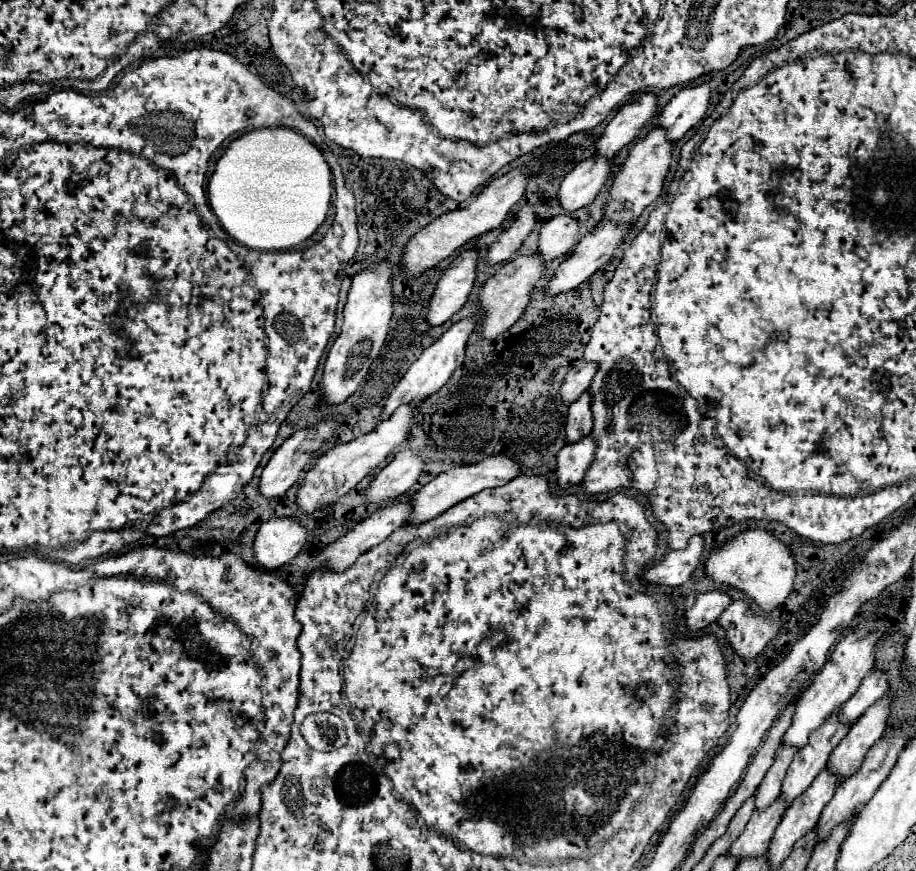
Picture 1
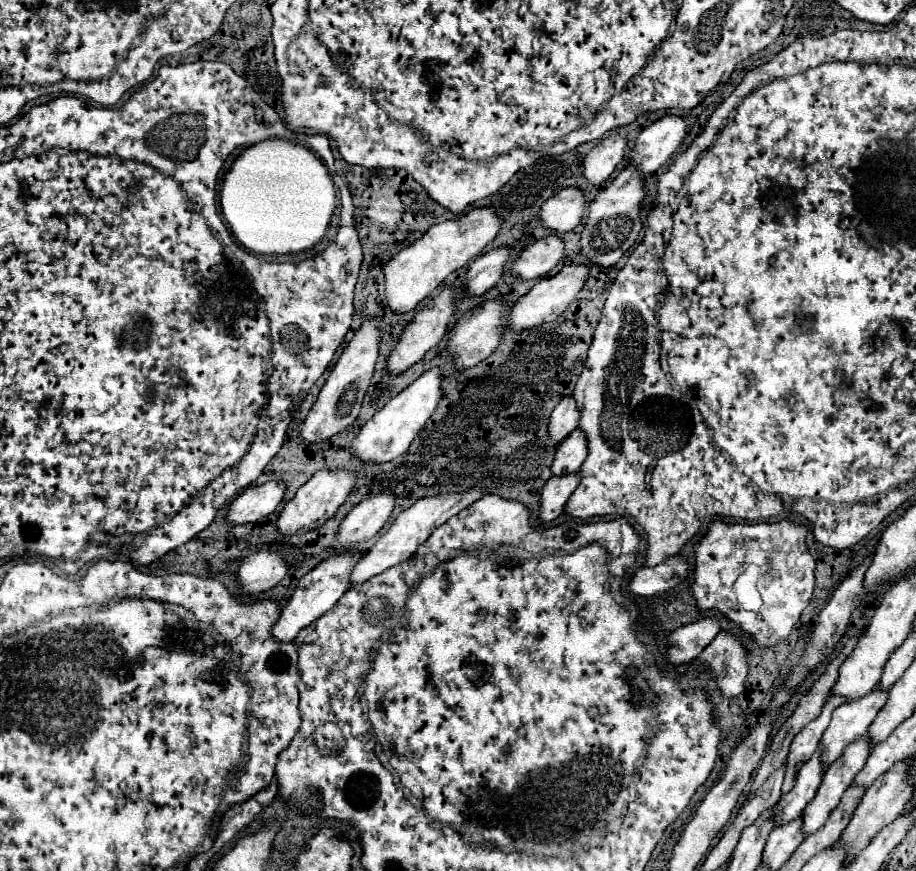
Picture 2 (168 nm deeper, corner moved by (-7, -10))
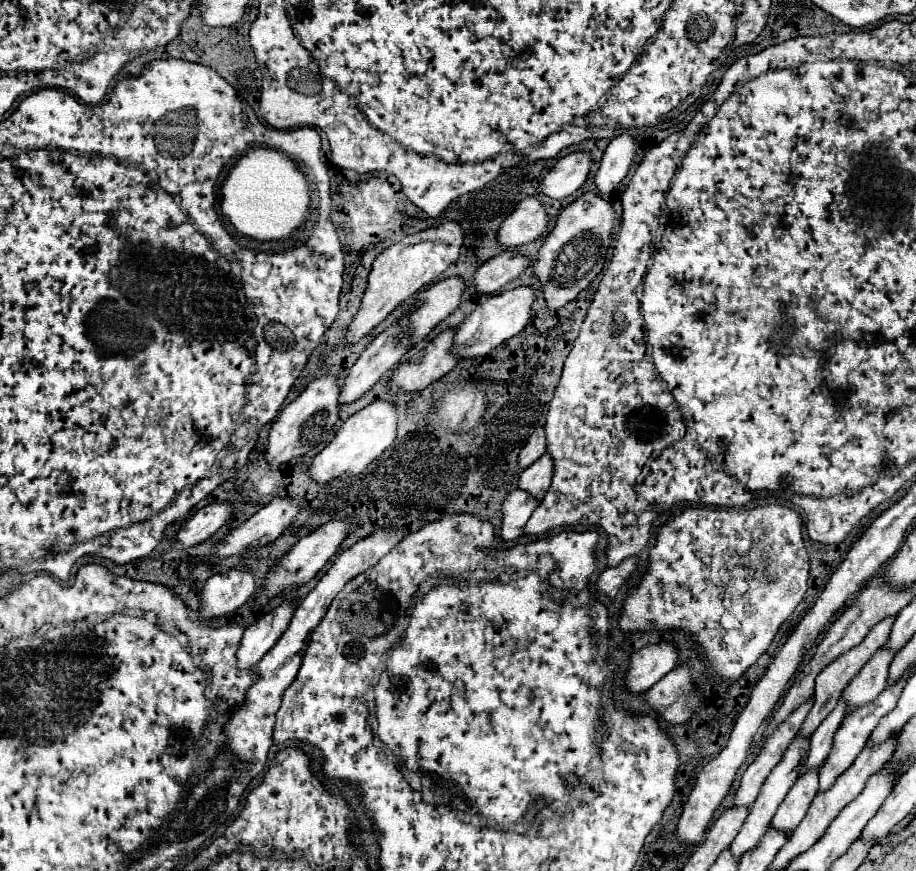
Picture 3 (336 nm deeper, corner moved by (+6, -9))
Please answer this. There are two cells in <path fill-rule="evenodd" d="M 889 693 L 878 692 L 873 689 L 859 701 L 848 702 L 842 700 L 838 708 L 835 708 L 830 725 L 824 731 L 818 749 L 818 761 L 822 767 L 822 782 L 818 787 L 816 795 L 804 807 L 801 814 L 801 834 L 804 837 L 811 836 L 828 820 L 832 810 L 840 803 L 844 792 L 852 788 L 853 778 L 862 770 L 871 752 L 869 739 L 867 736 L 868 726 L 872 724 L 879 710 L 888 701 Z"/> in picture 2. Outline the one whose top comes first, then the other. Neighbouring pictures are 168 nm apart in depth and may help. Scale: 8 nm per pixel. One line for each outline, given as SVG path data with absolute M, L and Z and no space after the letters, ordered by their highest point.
M873 689L859 701L842 700L841 705L834 709L830 725L824 731L817 746L818 761L822 770L838 760L848 745L860 741L860 738L867 735L868 726L888 701L888 695L889 693L881 693Z
M865 735L865 737L860 738L860 741L848 745L838 760L832 762L827 769L822 770L822 782L818 787L816 795L813 795L812 800L804 807L804 811L801 814L801 834L803 834L804 837L811 836L817 832L817 830L820 830L821 826L824 826L832 810L834 810L837 804L840 803L841 798L843 798L844 792L852 788L853 778L855 778L858 772L864 767L870 752L869 739L868 736Z

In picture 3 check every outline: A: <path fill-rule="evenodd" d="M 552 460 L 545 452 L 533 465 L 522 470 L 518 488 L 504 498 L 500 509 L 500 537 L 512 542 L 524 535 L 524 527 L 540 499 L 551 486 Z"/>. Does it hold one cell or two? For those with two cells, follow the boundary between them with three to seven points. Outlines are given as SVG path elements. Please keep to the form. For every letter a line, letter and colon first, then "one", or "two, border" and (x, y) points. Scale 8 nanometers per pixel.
A: two, border (518, 488), (521, 488), (533, 499), (539, 500)

